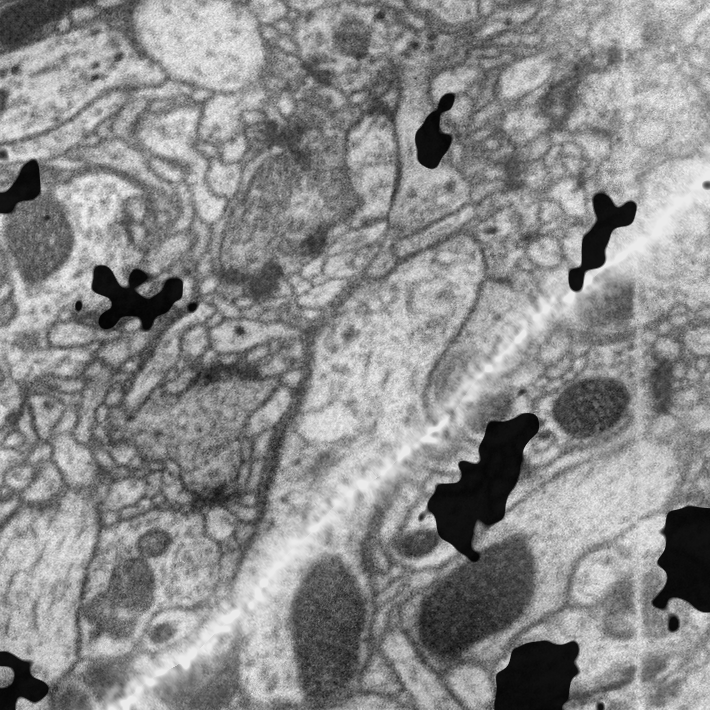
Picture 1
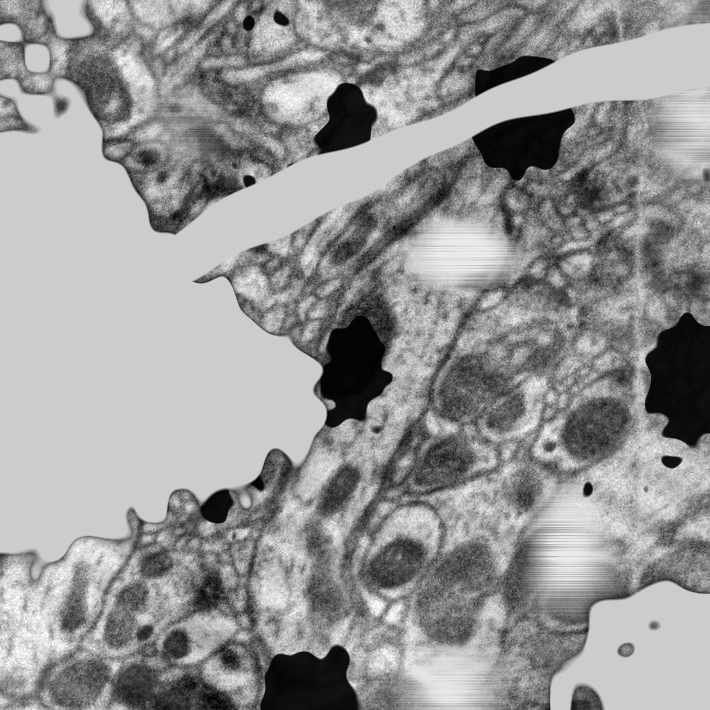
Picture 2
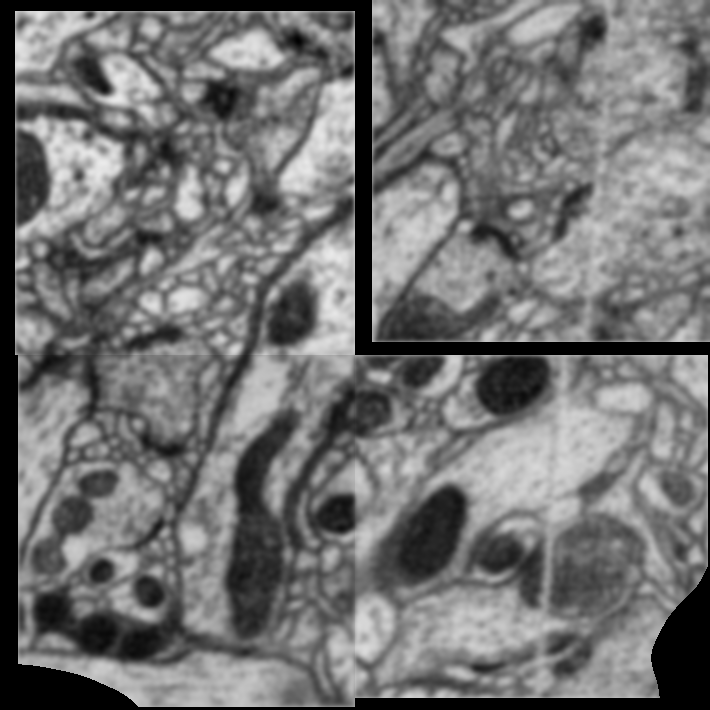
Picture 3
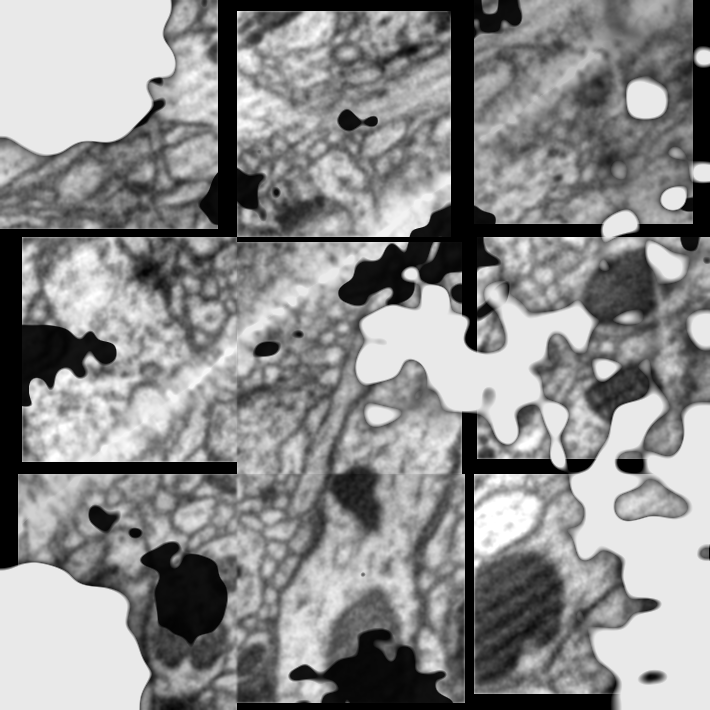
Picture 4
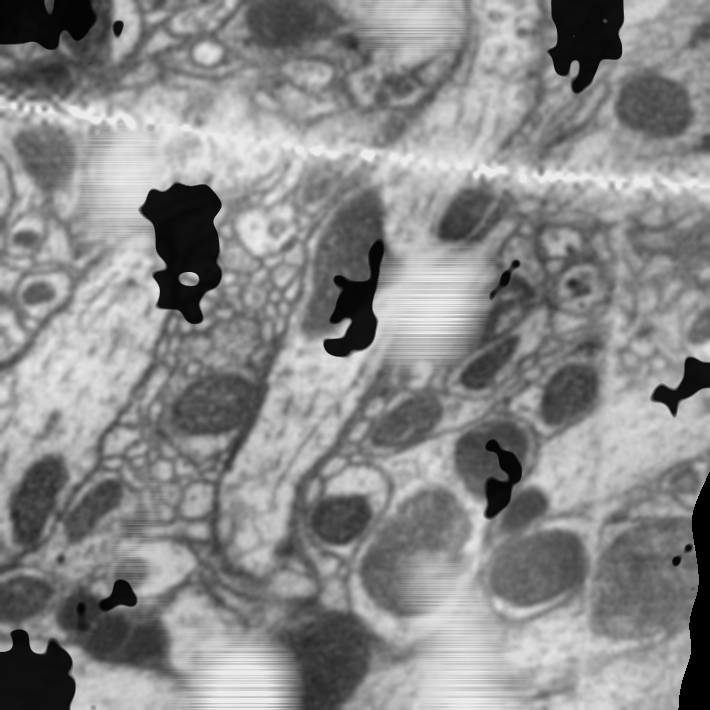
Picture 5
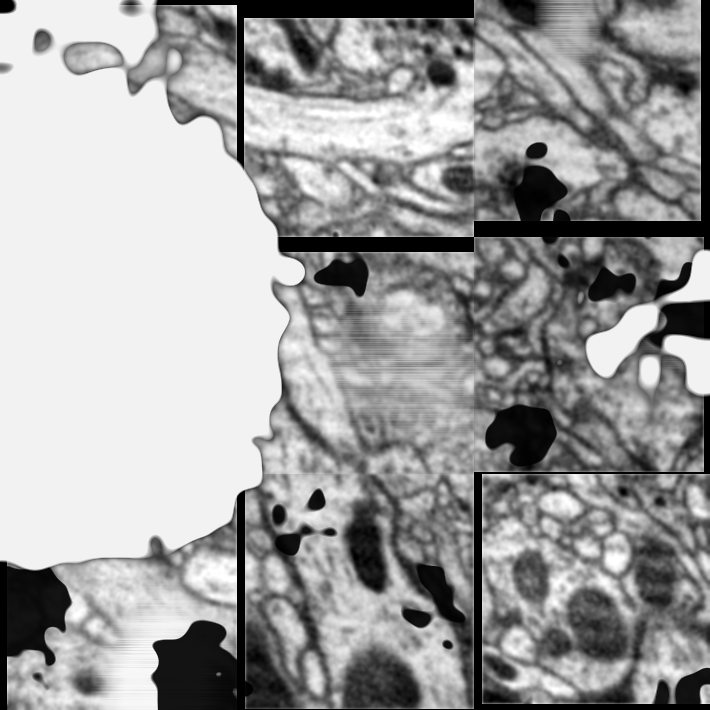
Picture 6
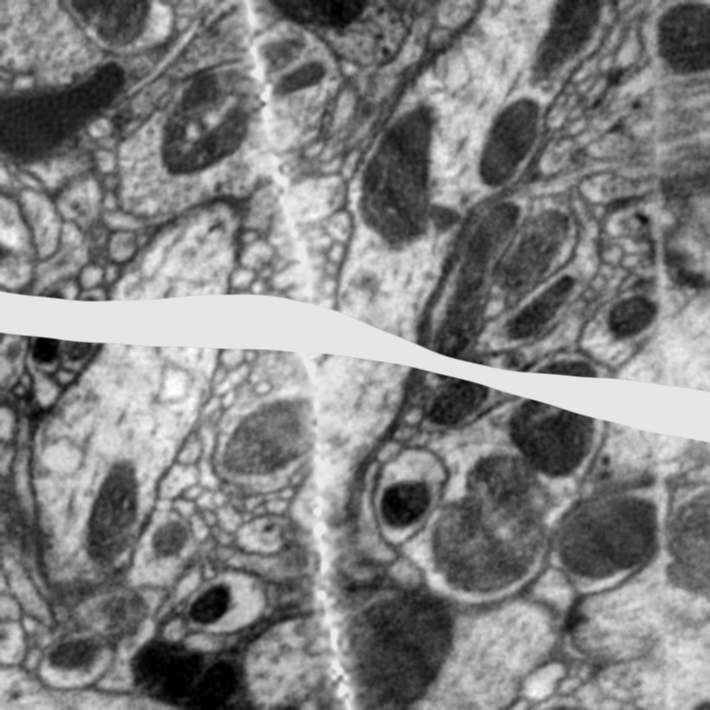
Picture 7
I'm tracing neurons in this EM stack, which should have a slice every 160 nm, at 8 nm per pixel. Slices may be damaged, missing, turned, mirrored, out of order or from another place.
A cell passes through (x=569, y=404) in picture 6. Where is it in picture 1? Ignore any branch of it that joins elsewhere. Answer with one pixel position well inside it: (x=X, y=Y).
(x=66, y=241)

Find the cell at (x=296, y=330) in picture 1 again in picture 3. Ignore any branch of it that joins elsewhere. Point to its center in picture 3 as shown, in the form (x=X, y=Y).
(x=189, y=299)

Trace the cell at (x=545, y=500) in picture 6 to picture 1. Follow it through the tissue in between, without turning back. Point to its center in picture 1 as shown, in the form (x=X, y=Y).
(x=124, y=493)

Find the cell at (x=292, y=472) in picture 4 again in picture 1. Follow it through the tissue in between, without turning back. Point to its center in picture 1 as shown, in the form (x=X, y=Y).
(x=272, y=414)

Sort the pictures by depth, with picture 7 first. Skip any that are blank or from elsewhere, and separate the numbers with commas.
7, 5, 2, 3, 1, 4, 6

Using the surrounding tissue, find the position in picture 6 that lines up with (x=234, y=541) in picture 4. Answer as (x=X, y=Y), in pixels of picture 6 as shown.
(x=523, y=537)

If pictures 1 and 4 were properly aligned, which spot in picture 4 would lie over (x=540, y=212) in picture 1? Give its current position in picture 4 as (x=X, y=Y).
(x=543, y=193)

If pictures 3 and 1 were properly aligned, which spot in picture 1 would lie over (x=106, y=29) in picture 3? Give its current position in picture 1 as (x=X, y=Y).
(x=125, y=78)

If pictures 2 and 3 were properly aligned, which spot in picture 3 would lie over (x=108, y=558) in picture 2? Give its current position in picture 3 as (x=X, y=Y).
(x=41, y=473)

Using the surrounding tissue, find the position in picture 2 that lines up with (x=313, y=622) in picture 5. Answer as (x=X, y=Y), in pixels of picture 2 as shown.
(x=366, y=670)

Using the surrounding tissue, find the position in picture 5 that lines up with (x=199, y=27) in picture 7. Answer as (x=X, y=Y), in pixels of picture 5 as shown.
(x=159, y=29)

